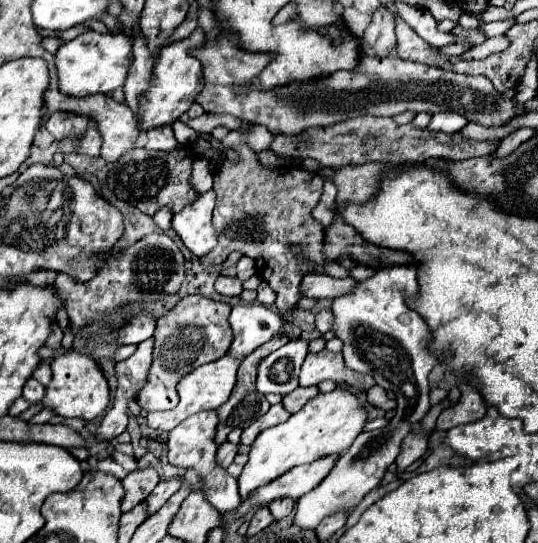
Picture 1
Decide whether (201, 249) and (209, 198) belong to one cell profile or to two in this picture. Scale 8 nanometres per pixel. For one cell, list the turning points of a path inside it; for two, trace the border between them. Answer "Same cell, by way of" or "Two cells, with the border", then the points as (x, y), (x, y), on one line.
Same cell, by way of (192, 235)

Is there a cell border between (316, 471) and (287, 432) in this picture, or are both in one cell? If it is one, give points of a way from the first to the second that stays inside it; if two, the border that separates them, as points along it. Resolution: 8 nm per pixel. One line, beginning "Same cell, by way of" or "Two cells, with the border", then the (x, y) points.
Two cells, with the border (242, 499), (247, 499), (251, 492), (278, 479), (279, 476), (290, 471), (291, 468), (310, 464), (325, 456), (339, 455)

